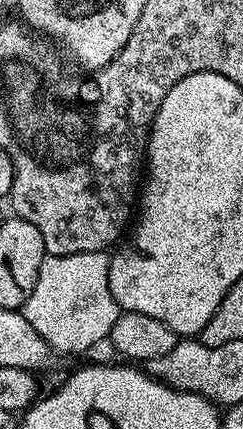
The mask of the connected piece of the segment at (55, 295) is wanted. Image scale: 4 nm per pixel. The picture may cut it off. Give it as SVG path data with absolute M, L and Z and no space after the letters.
M103 250L70 256L50 254L42 260L38 284L34 284L34 292L26 300L22 313L57 355L80 354L111 335L114 320L118 320L122 311L110 292L109 261Z

